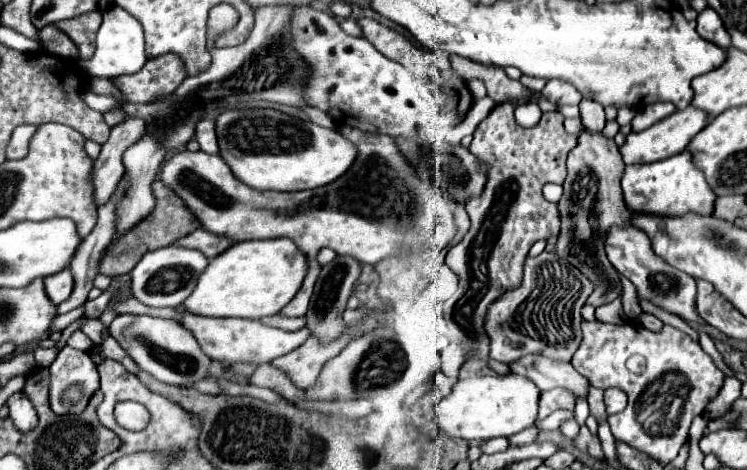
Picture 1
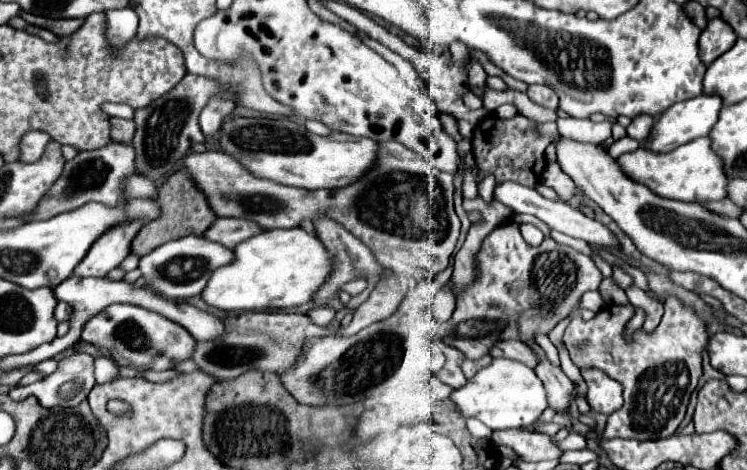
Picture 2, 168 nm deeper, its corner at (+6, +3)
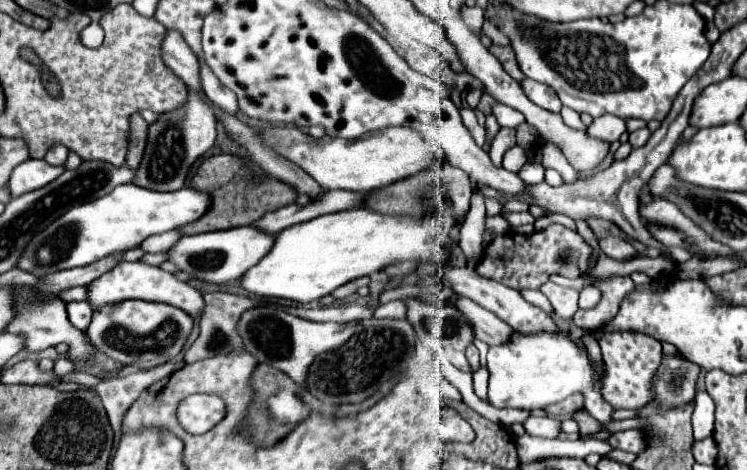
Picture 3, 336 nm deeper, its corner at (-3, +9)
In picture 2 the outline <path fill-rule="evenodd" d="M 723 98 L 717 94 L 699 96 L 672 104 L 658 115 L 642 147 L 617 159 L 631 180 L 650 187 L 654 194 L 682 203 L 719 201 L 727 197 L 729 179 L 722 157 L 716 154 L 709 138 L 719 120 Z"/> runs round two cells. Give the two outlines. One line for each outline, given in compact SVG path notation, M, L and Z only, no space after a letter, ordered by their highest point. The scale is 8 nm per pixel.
M702 93L699 96L672 104L662 114L658 115L651 128L648 139L643 141L642 146L654 152L668 152L683 146L687 142L709 136L719 120L721 108L724 105L723 98L717 94Z
M709 136L697 138L668 152L654 152L640 147L617 159L631 180L650 187L654 194L682 203L719 201L727 197L729 179L724 170L722 157L712 148Z

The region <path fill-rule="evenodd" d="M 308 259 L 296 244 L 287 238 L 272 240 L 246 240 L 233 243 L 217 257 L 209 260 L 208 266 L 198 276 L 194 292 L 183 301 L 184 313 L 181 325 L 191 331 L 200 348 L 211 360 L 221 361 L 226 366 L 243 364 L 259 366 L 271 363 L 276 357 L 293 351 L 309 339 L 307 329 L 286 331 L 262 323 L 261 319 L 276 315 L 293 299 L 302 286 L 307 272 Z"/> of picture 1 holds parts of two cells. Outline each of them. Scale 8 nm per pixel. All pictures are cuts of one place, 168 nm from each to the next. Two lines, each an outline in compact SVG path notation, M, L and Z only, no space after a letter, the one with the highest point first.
M287 238L233 243L198 276L194 292L183 301L184 312L200 317L261 320L276 315L302 286L308 259Z
M184 312L181 325L191 331L207 357L221 361L229 367L234 364L259 366L271 363L276 357L293 351L309 339L307 329L304 327L296 331L286 331L265 325L261 320L200 317Z

